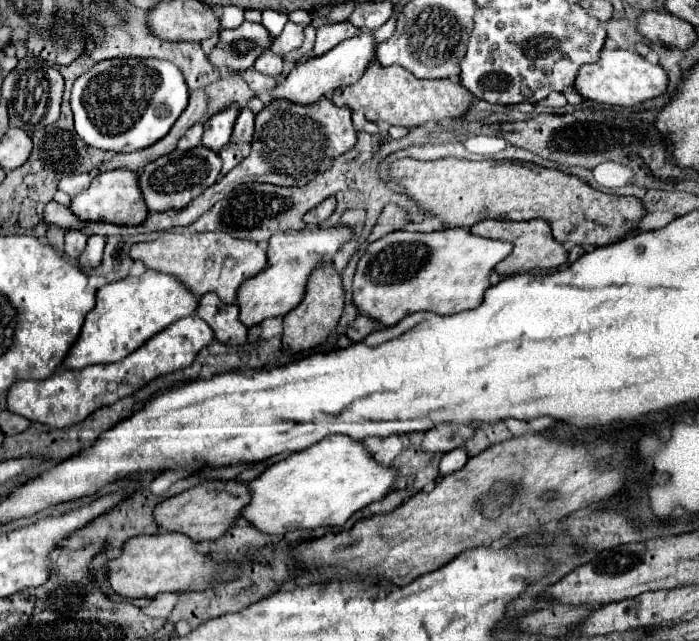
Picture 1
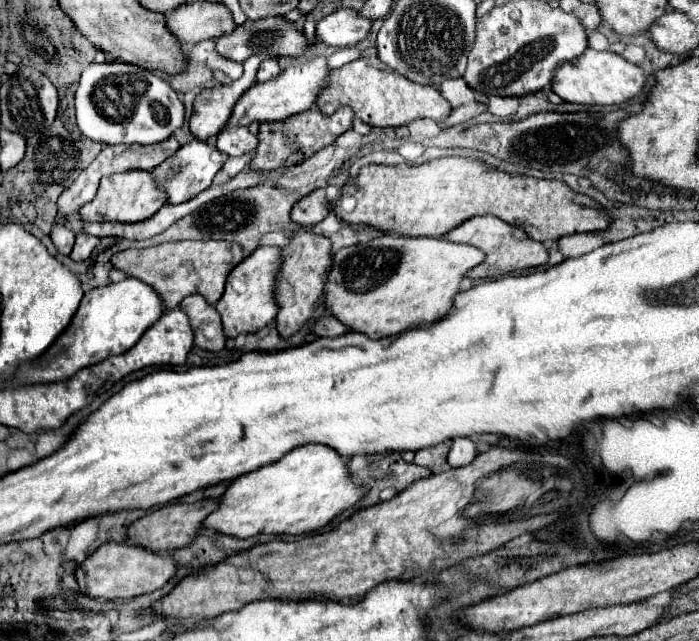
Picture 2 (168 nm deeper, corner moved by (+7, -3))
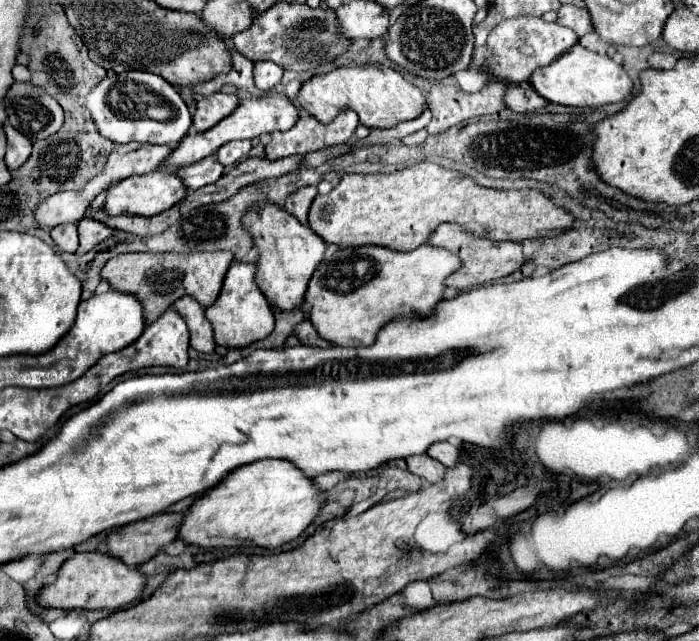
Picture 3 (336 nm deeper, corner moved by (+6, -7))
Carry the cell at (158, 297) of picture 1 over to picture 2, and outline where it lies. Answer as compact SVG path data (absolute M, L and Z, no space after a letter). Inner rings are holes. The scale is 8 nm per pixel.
M125 279L105 287L91 289L57 341L35 361L27 361L17 369L17 383L53 383L73 377L79 369L95 365L107 357L129 351L153 323L161 319L165 305L151 285L139 279Z

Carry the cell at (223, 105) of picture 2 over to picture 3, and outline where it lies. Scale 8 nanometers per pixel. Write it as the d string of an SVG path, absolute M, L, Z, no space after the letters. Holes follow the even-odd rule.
M214 93L212 97L202 97L198 101L196 115L192 117L194 127L198 131L206 131L224 117L228 117L234 109L238 107L238 97L236 95L224 95L224 93Z

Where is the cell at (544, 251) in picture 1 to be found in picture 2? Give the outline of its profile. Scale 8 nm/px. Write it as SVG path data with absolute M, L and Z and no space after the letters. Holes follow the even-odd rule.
M493 215L473 217L473 219L465 221L463 225L455 227L453 231L449 231L445 235L445 239L447 241L457 241L457 243L471 243L473 247L477 247L485 253L485 261L467 275L471 279L503 277L503 275L513 273L513 271L523 271L523 269L545 265L547 259L549 259L549 253L547 253L543 243L533 241L521 227L509 225L509 223L505 223L505 221L501 221L499 217L493 217Z

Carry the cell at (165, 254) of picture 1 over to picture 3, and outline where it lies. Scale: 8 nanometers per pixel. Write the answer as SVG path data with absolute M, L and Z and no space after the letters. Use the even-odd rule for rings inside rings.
M212 251L212 253L128 253L116 255L106 261L100 277L110 283L110 287L118 293L130 293L138 297L144 307L146 325L154 323L176 299L190 295L202 307L210 307L220 289L224 275L232 263L232 253L228 251Z

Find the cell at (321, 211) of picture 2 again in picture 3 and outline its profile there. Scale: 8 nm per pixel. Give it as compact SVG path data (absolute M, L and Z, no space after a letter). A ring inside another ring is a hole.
M312 185L300 187L300 189L296 189L294 193L288 195L284 207L286 207L296 219L300 219L302 223L308 223L308 209L310 209L310 203L314 201L316 195L318 195L318 189L316 189L316 187L312 187Z

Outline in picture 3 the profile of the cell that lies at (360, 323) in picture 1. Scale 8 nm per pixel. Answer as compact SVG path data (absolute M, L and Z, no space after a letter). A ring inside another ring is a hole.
M304 319L302 323L298 323L298 325L294 327L294 335L300 339L302 345L308 345L308 347L328 347L328 345L330 345L328 341L324 341L324 339L316 333L314 325L312 325L308 319Z

